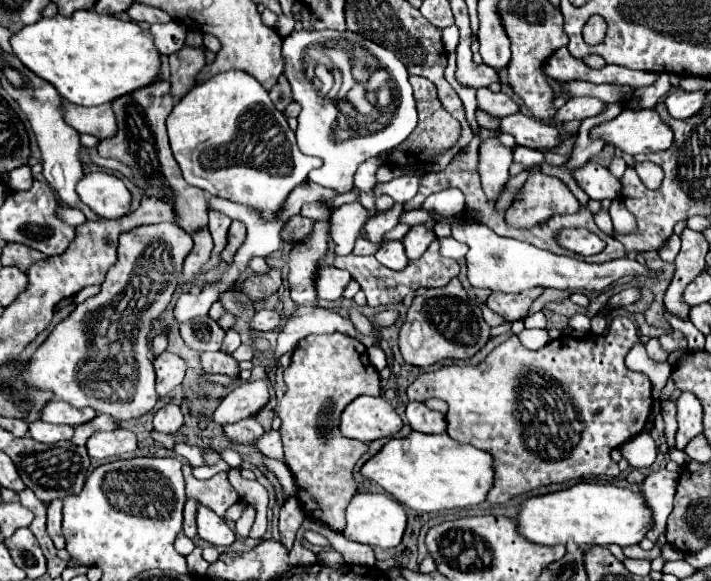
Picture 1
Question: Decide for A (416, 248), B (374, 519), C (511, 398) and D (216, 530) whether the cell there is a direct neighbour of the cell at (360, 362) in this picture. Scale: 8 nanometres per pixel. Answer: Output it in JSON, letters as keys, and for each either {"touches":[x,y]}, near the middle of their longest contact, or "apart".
{"A":"apart","B":{"touches":[344,511]},"C":"apart","D":"apart"}

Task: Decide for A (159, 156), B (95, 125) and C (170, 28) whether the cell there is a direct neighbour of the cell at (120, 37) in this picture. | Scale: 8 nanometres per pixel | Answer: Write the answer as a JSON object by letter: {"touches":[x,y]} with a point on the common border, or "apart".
{"A":{"touches":[134,90]},"B":{"touches":[85,105]},"C":{"touches":[153,40]}}

